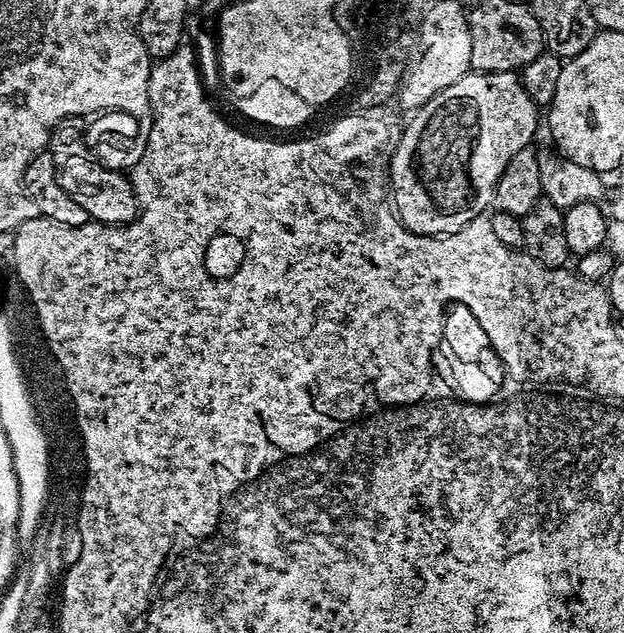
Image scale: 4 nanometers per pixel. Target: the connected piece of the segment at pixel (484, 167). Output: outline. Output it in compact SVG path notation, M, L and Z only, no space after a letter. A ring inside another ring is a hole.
M512 70L507 72L487 72L486 74L480 72L467 73L459 80L455 80L455 84L443 88L443 92L431 96L431 100L427 100L427 104L423 104L419 109L412 111L410 118L413 119L404 123L401 139L395 148L393 159L389 162L391 202L401 223L416 234L444 236L454 234L456 230L463 228L471 220L482 217L490 209L493 193L499 184L499 176L503 176L503 168L507 168L507 163L511 161L511 156L515 156L515 152L526 149L532 143L529 141L532 140L533 133L537 130L537 114L539 114L539 107L531 100L531 96L523 88L520 77Z

